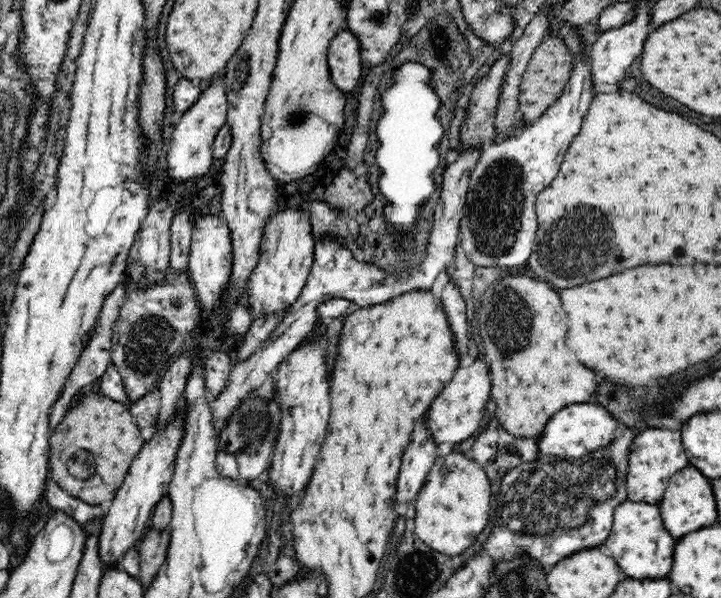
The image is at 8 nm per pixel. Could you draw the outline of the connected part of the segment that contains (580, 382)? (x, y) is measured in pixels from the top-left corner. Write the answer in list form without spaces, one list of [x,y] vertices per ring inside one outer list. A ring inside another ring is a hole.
[[[506,276],[490,284],[477,304],[479,332],[486,348],[486,364],[492,372],[491,397],[496,402],[495,418],[503,428],[516,437],[525,436],[538,441],[550,418],[568,404],[588,402],[596,390],[596,374],[576,360],[564,344],[568,318],[558,294],[534,276]]]

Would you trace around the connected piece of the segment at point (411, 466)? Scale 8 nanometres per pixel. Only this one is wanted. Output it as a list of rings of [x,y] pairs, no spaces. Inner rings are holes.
[[[422,416],[412,432],[410,444],[402,456],[396,504],[414,502],[426,482],[426,477],[439,457],[436,441],[427,429],[427,416]]]

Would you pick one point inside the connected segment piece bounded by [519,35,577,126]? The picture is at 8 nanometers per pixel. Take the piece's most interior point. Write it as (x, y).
(547, 73)

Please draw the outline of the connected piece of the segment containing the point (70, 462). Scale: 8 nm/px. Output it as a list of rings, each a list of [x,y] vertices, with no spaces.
[[[98,391],[68,409],[62,422],[50,434],[48,450],[48,474],[57,482],[59,488],[91,505],[107,505],[113,501],[128,474],[130,464],[142,450],[145,442],[140,435],[141,430],[130,413],[130,407],[130,402],[112,400]]]

